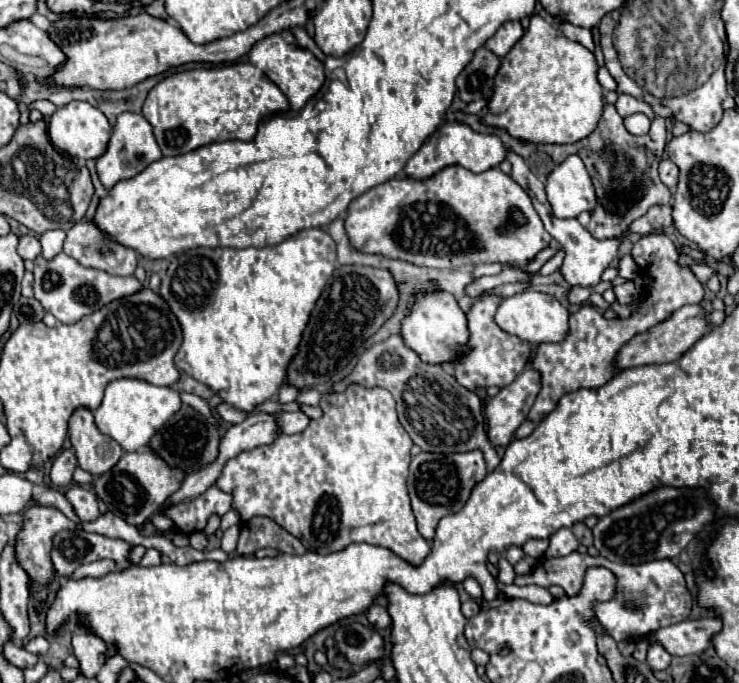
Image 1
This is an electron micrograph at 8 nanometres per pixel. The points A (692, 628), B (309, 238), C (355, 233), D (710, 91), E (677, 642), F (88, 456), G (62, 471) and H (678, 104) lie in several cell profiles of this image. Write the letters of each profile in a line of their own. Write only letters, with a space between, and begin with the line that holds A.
A E
B
C
D H
F
G

